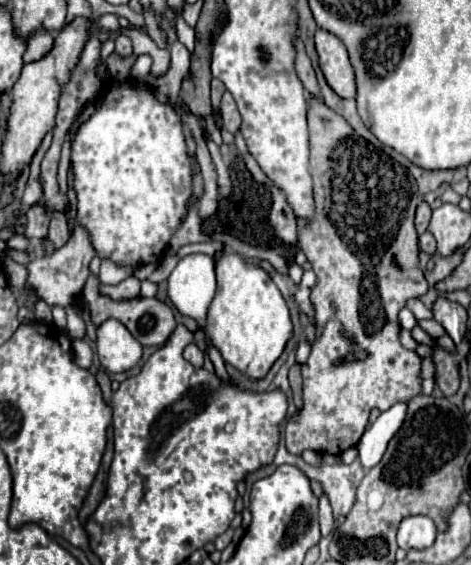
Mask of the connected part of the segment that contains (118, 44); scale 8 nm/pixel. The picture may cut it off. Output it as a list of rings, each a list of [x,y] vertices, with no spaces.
[[[119,35],[119,37],[115,39],[115,53],[121,55],[121,57],[127,57],[127,55],[133,53],[133,51],[131,51],[131,39],[129,39],[127,35]]]

